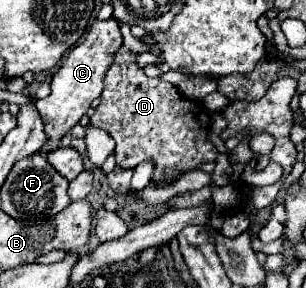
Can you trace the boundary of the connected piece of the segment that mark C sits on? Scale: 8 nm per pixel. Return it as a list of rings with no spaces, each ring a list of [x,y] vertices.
[[[115,17],[111,19],[95,19],[89,27],[89,33],[83,43],[73,47],[73,51],[67,55],[67,59],[61,63],[59,71],[53,75],[51,81],[51,95],[45,99],[37,99],[37,109],[43,115],[45,121],[45,133],[49,141],[41,147],[41,151],[49,153],[59,147],[61,137],[75,125],[79,119],[87,113],[91,107],[91,101],[101,95],[103,89],[103,77],[109,69],[109,63],[113,63],[113,55],[123,47],[123,37],[119,31],[119,21]]]

